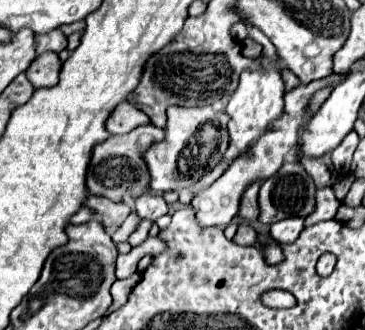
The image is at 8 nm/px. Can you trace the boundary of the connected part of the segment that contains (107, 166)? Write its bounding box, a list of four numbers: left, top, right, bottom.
[86,124,164,202]

